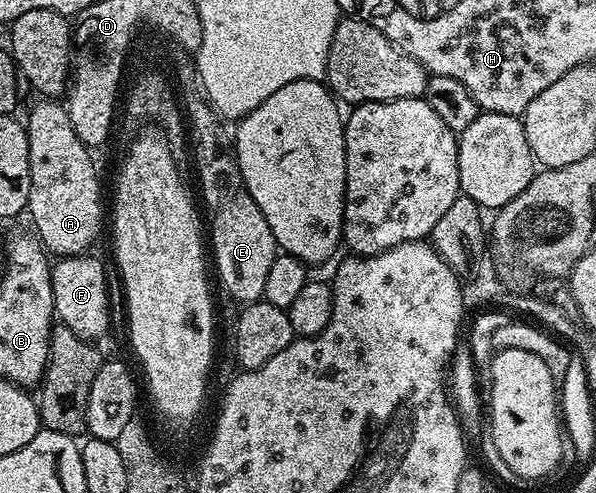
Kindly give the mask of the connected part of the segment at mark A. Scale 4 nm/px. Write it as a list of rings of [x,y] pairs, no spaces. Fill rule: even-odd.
[[[36,100],[28,110],[26,117],[26,129],[28,131],[28,147],[30,148],[30,196],[28,197],[27,217],[32,217],[32,222],[36,225],[35,237],[42,243],[45,251],[52,256],[67,256],[69,254],[82,254],[91,251],[92,241],[100,234],[100,217],[105,217],[106,210],[100,207],[100,178],[96,175],[96,166],[92,163],[93,151],[84,145],[78,132],[74,132],[74,124],[70,124],[70,116],[67,109],[56,100]]]

